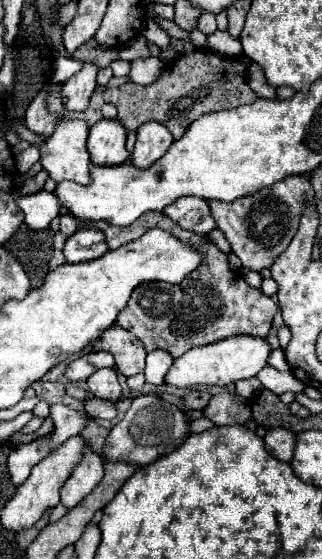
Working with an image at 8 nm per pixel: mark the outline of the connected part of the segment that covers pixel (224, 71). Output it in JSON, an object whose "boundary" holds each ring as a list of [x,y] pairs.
{"boundary":[[[195,50],[187,56],[179,56],[177,62],[171,62],[161,72],[161,76],[149,86],[127,82],[119,88],[107,88],[105,102],[111,102],[117,106],[117,112],[119,112],[117,120],[121,120],[127,130],[137,130],[141,124],[155,120],[167,126],[167,130],[175,138],[181,138],[187,126],[195,118],[207,112],[237,108],[257,100],[257,94],[245,82],[247,66],[249,66],[249,60],[243,60],[239,56],[219,58],[211,50]]]}

